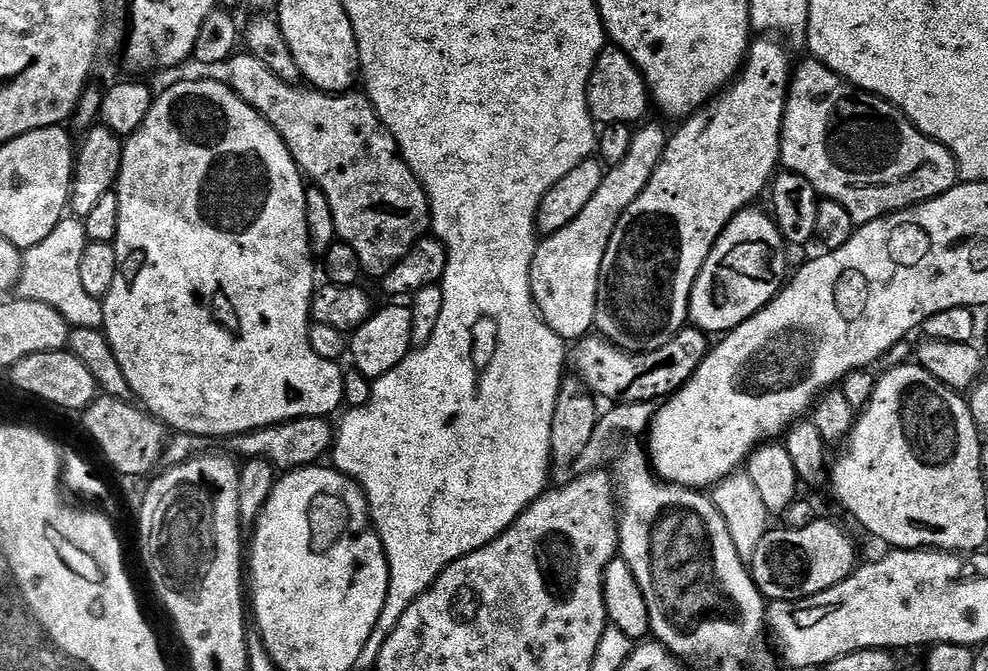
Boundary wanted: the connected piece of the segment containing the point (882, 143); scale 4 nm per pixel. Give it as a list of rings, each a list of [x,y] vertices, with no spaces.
[[[805,58],[801,64],[797,63],[795,65],[792,79],[788,86],[788,101],[784,107],[784,125],[780,135],[780,164],[787,171],[806,178],[806,182],[810,182],[810,186],[814,186],[814,190],[819,192],[823,199],[842,202],[842,206],[846,206],[846,211],[850,214],[850,218],[854,218],[854,222],[858,226],[869,224],[883,216],[890,216],[893,212],[903,212],[904,209],[912,208],[916,204],[925,204],[927,200],[933,200],[942,194],[946,194],[951,188],[956,187],[958,183],[956,158],[946,145],[939,144],[938,141],[931,140],[929,136],[918,131],[904,117],[904,113],[893,106],[889,100],[884,100],[881,96],[873,96],[870,92],[863,92],[861,88],[853,88],[837,72],[827,68],[820,60],[811,58]]]

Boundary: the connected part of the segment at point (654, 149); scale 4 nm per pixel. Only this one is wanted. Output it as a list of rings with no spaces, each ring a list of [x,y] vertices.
[[[660,124],[637,127],[632,134],[630,148],[624,160],[611,165],[605,171],[601,186],[595,191],[582,212],[564,229],[552,236],[545,236],[536,245],[530,270],[532,297],[540,317],[565,342],[576,342],[593,331],[596,322],[598,282],[602,270],[602,258],[606,258],[606,246],[622,218],[622,214],[646,190],[646,182],[654,174],[668,145],[669,133]]]

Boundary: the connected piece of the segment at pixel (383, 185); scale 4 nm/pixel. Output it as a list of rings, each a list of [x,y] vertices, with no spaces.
[[[245,55],[243,59],[244,77],[238,85],[240,96],[259,116],[266,118],[270,126],[274,126],[301,173],[326,194],[326,202],[330,202],[330,210],[334,210],[336,235],[352,247],[354,254],[358,254],[361,269],[367,275],[369,272],[376,278],[383,278],[399,260],[406,258],[414,242],[430,228],[428,196],[410,166],[401,158],[396,139],[378,118],[367,95],[329,94],[300,84],[287,84],[263,62],[258,62],[258,58]]]

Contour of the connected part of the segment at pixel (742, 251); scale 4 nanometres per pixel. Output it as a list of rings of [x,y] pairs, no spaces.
[[[749,206],[739,212],[725,226],[724,233],[720,235],[719,242],[710,250],[710,254],[694,282],[688,307],[691,323],[707,334],[713,334],[713,332],[727,334],[742,322],[755,316],[757,312],[761,312],[786,283],[786,277],[789,275],[787,251],[789,252],[789,249],[784,243],[776,221],[767,211],[759,212],[756,206]]]

